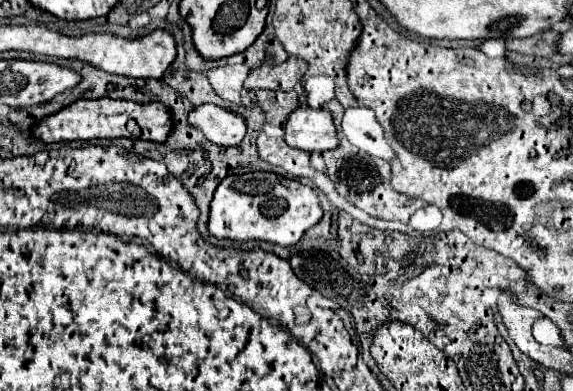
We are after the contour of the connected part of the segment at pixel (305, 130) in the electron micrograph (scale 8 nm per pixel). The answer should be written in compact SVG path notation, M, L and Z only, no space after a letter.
M298 107L284 123L284 141L302 151L328 151L338 145L332 115L326 109Z

